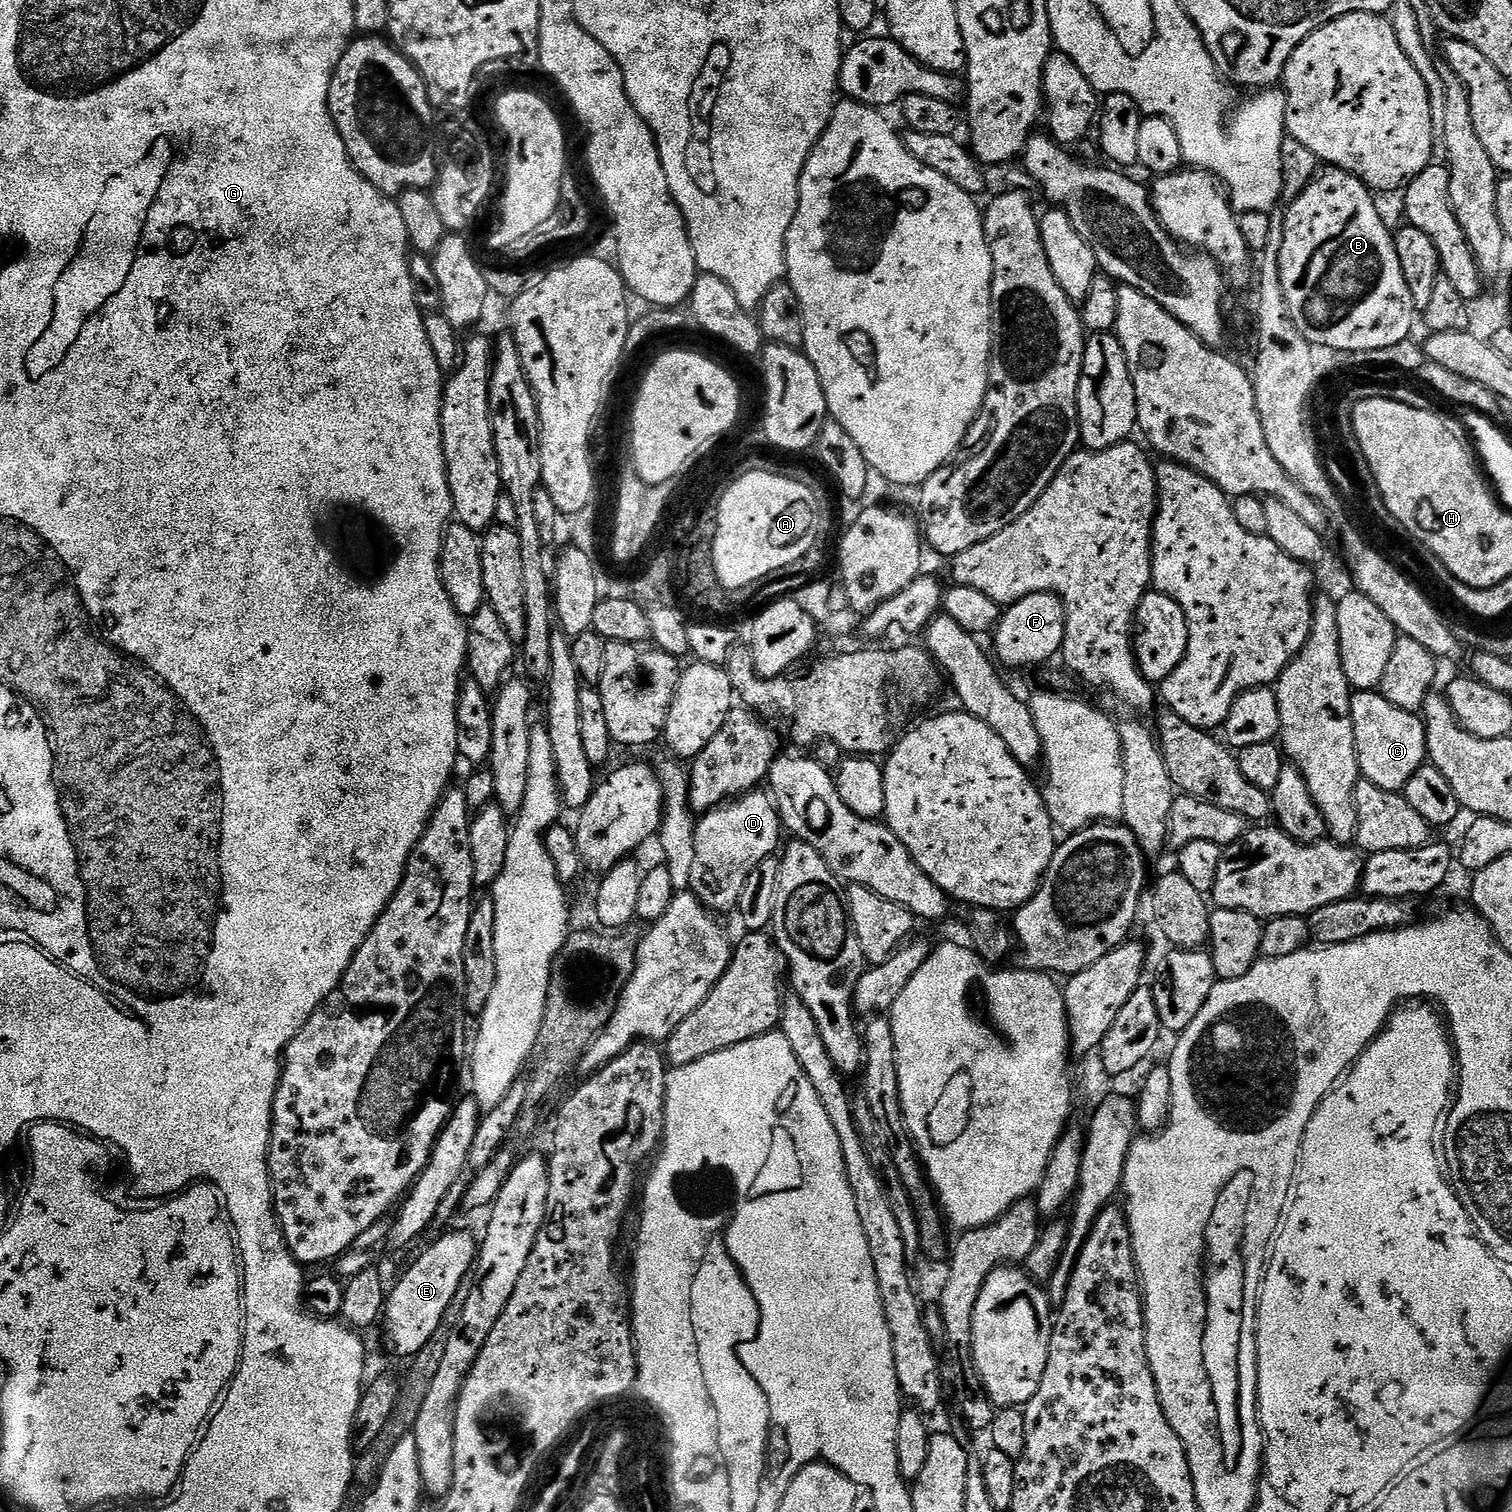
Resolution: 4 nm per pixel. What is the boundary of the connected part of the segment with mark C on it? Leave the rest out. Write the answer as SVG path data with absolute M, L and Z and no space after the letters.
M1379 691L1356 692L1352 698L1352 721L1356 727L1356 753L1361 777L1382 790L1403 793L1416 771L1428 760L1424 721L1390 702Z

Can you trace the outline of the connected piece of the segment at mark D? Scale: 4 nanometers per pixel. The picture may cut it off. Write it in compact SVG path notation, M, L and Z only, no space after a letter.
M757 790L748 793L745 796L741 796L739 800L731 801L725 804L723 807L717 808L716 810L707 813L704 817L701 817L697 821L694 838L694 870L690 870L690 882L688 883L688 888L714 914L721 914L720 912L728 912L731 910L731 908L733 911L733 909L739 905L740 899L742 898L742 892L746 890L746 884L754 869L761 862L763 862L763 860L769 859L769 857L773 855L772 851L774 851L776 847L778 847L777 849L781 847L780 836L781 834L784 834L784 827L783 824L780 823L780 813L776 809L775 801L772 800L772 798L767 793L762 793L763 791Z

